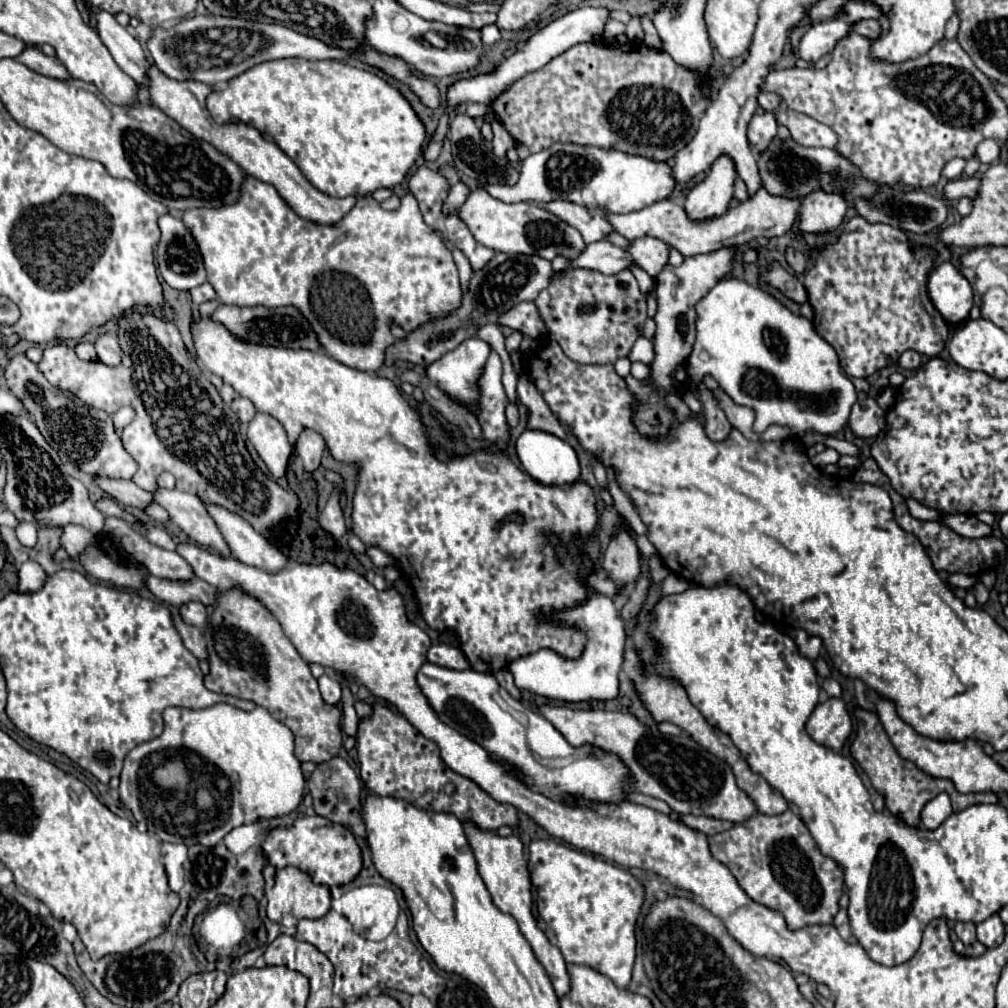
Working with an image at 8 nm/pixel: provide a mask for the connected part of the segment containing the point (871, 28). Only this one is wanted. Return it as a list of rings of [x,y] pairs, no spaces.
[[[867,19],[867,21],[859,21],[853,31],[857,31],[859,35],[867,37],[867,39],[879,39],[883,35],[883,29],[879,25],[879,21],[873,21],[873,19]]]

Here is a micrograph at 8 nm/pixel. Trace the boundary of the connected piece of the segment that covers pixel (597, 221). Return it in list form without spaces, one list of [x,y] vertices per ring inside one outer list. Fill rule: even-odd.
[[[553,199],[549,203],[543,203],[543,209],[551,211],[565,223],[579,229],[585,243],[601,241],[603,235],[607,235],[611,231],[611,225],[603,219],[603,215],[599,215],[597,209],[589,209],[589,207],[583,207],[583,205],[577,205],[571,201],[563,201],[563,199]]]

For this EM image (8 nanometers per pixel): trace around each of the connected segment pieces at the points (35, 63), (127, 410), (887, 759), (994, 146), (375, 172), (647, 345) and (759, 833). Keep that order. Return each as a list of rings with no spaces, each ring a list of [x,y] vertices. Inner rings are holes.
[[[31,47],[31,51],[23,51],[23,55],[19,55],[19,61],[39,75],[47,75],[53,79],[71,79],[69,71],[63,67],[63,63],[59,63],[57,57],[47,57],[37,47]]]
[[[121,407],[115,415],[113,415],[113,423],[115,423],[115,431],[123,431],[125,425],[131,423],[135,411],[131,407]]]
[[[859,709],[855,713],[855,719],[857,719],[857,737],[851,743],[851,755],[861,765],[861,769],[869,775],[871,785],[875,787],[875,791],[885,795],[887,809],[895,817],[903,819],[907,825],[919,827],[923,807],[933,797],[937,797],[939,793],[947,793],[951,797],[953,811],[961,811],[963,807],[977,805],[977,803],[999,803],[999,797],[995,793],[967,793],[967,795],[961,795],[961,793],[955,791],[955,787],[953,787],[951,781],[947,781],[947,779],[935,779],[935,777],[929,777],[927,773],[919,771],[915,767],[915,763],[903,759],[895,751],[895,747],[889,741],[889,735],[885,733],[885,729],[883,729],[883,725],[881,725],[881,721],[879,721],[879,717],[875,713]]]
[[[985,139],[977,145],[977,151],[975,151],[975,157],[981,161],[981,163],[993,163],[997,157],[999,157],[999,143],[995,139]]]
[[[277,59],[259,63],[233,77],[225,89],[211,91],[207,97],[209,113],[215,123],[245,123],[269,137],[299,163],[303,175],[331,197],[369,195],[377,189],[393,189],[409,173],[421,155],[425,127],[403,95],[377,75],[349,67],[339,61]]]
[[[641,335],[641,337],[635,341],[635,345],[633,345],[631,353],[629,353],[629,361],[631,361],[631,363],[641,361],[641,363],[649,365],[649,363],[653,361],[653,357],[655,357],[655,353],[653,353],[653,343],[651,343],[647,337]]]
[[[783,811],[781,815],[763,815],[755,813],[745,823],[737,823],[731,829],[709,837],[711,855],[729,867],[741,889],[757,903],[783,913],[787,925],[791,929],[833,923],[833,917],[839,911],[839,897],[843,893],[843,873],[835,865],[831,857],[825,857],[817,843],[813,841],[805,823],[791,811]]]

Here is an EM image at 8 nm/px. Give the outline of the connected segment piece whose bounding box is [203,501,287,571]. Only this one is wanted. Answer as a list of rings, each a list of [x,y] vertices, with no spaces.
[[[203,501],[203,505],[217,523],[217,529],[221,531],[235,559],[263,571],[279,571],[287,565],[287,557],[277,551],[261,533],[257,533],[241,515],[209,501]]]

